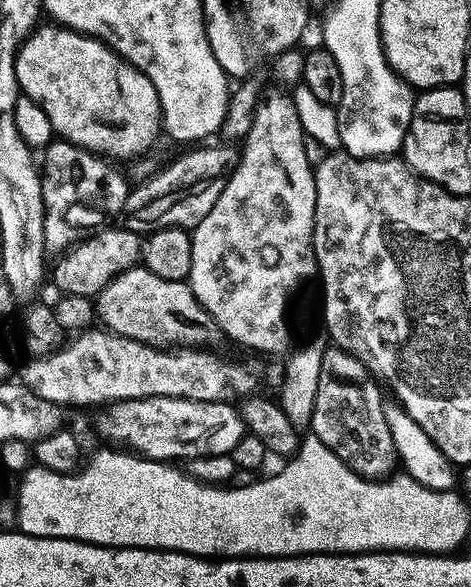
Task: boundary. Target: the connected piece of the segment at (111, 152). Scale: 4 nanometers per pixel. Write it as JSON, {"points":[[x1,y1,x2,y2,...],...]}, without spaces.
{"points":[[39,24,18,49,16,64,19,90,40,103,40,107,44,107,44,115,52,119,55,134,63,141,70,141,89,153,96,153,107,159,137,159,149,154,158,133,160,137,164,129,160,99,152,79,148,79,148,75,140,72,136,66,129,65,121,55,97,37,87,37,85,33,49,24]]}

